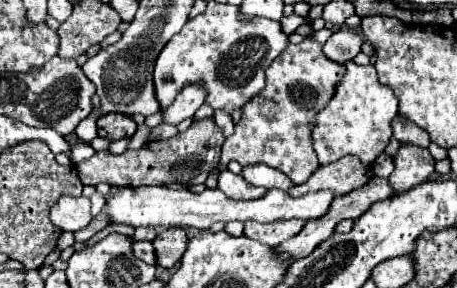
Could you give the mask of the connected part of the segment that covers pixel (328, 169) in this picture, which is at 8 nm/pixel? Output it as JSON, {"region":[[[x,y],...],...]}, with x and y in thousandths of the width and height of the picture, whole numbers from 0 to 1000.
{"region":[[[753,542],[731,569],[700,576],[665,639],[643,639],[639,660],[626,660],[635,681],[661,681],[674,667],[722,660],[731,681],[761,674],[796,646],[810,618],[810,590],[775,542]]]}

